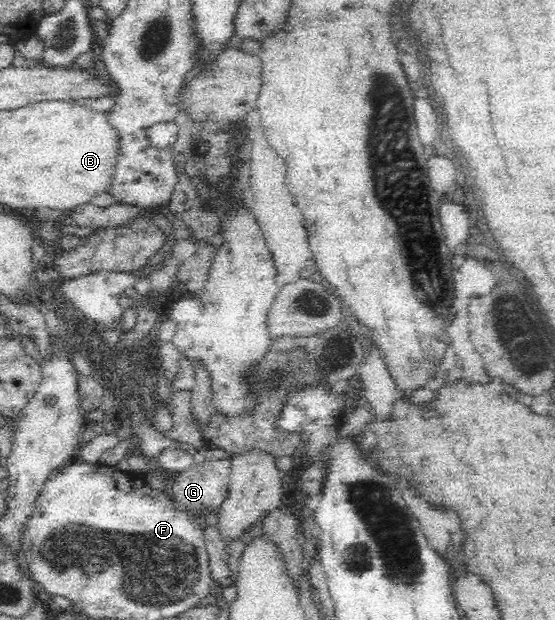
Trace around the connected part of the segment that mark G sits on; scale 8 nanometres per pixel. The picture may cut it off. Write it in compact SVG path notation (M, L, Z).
M207 460L203 464L194 463L188 470L179 472L171 478L171 482L164 486L163 494L168 496L175 511L192 514L196 519L207 513L217 513L225 502L230 488L231 460Z

